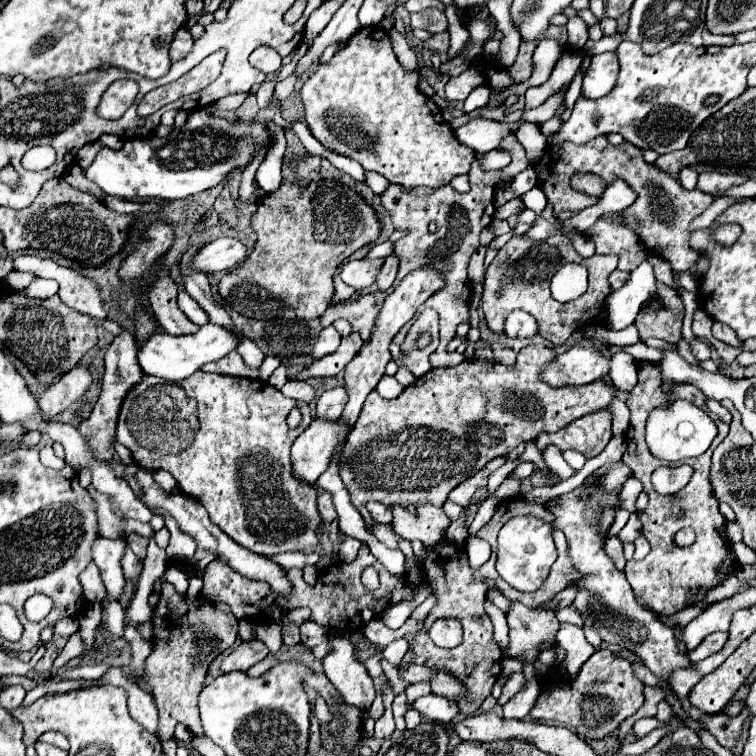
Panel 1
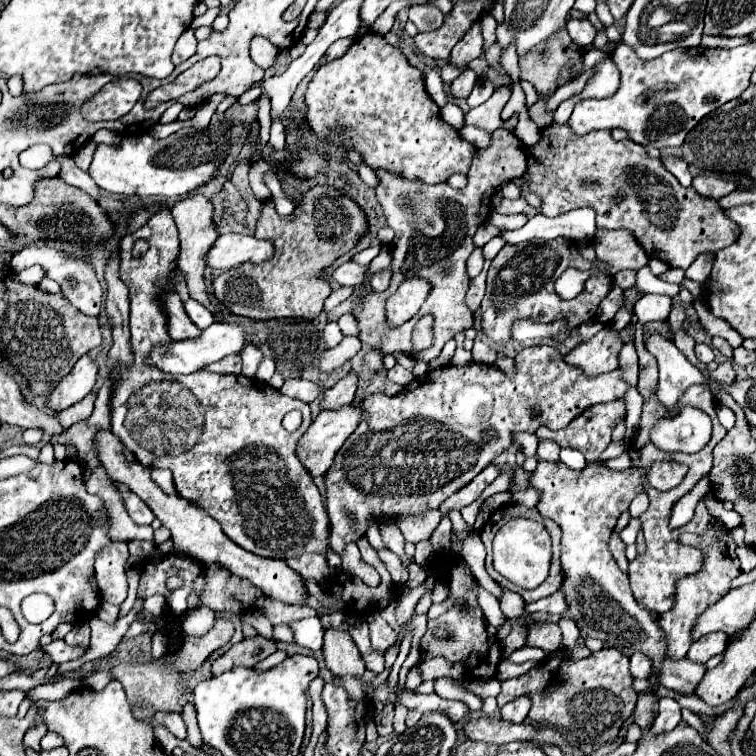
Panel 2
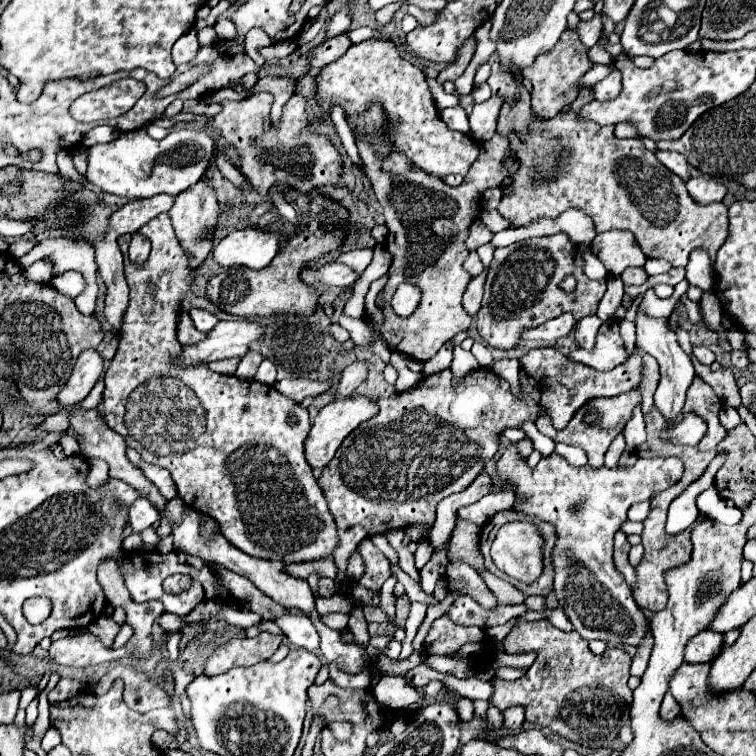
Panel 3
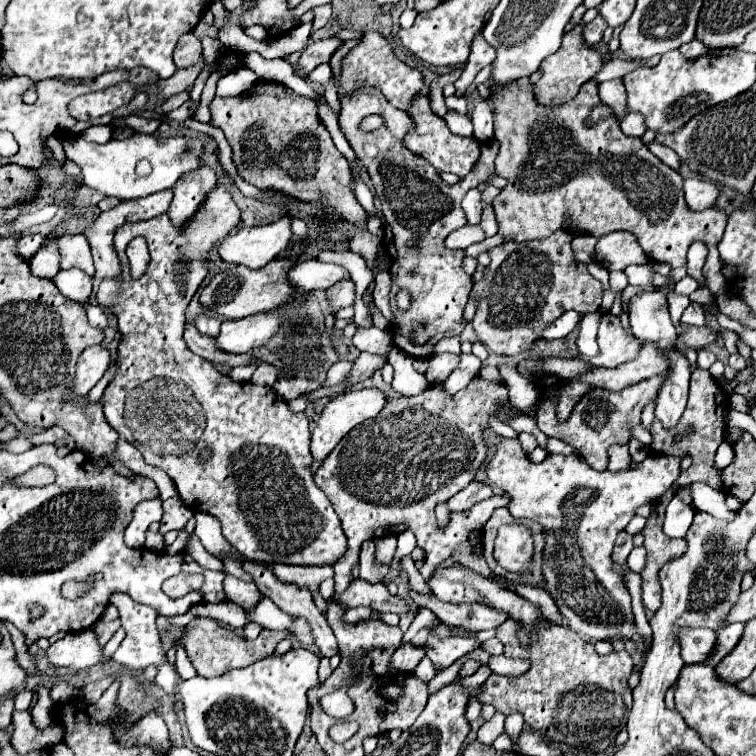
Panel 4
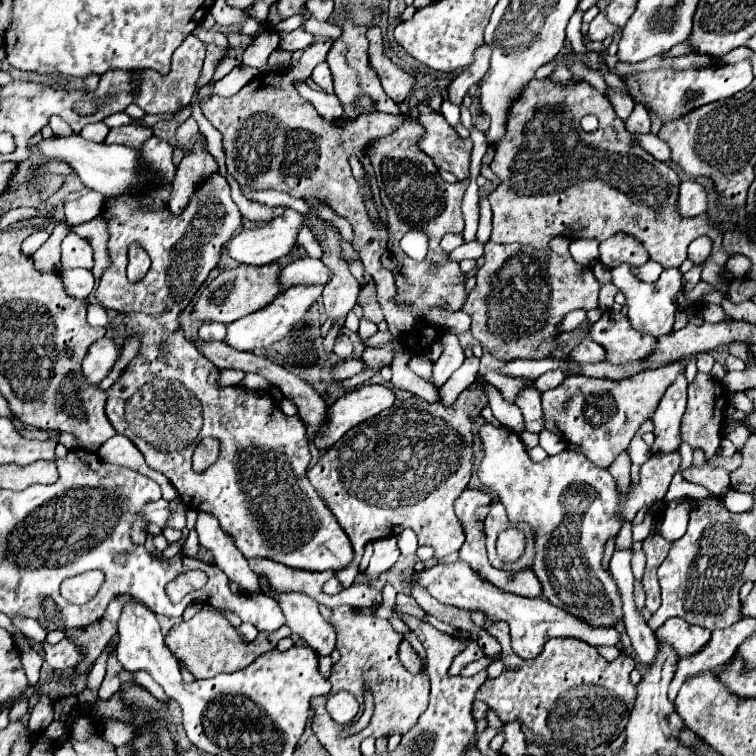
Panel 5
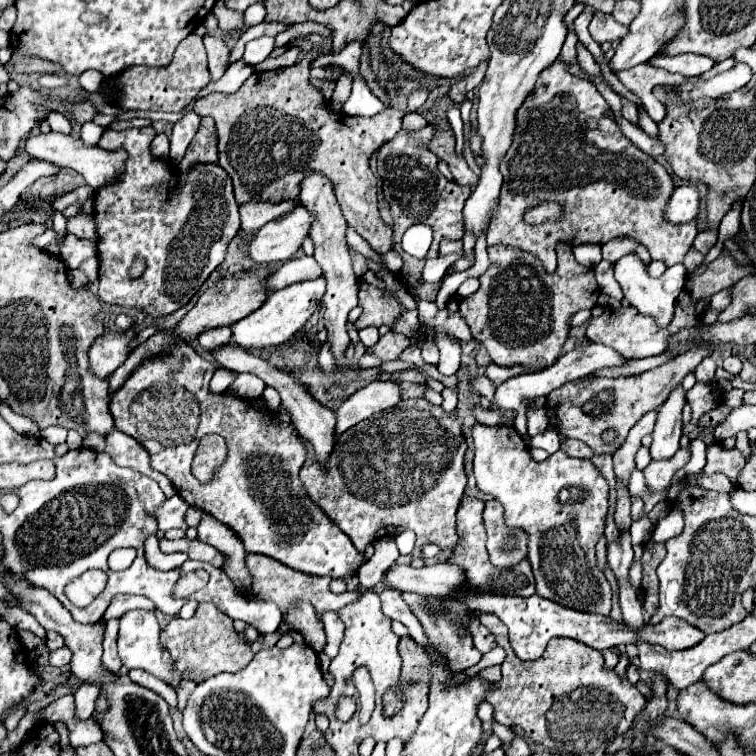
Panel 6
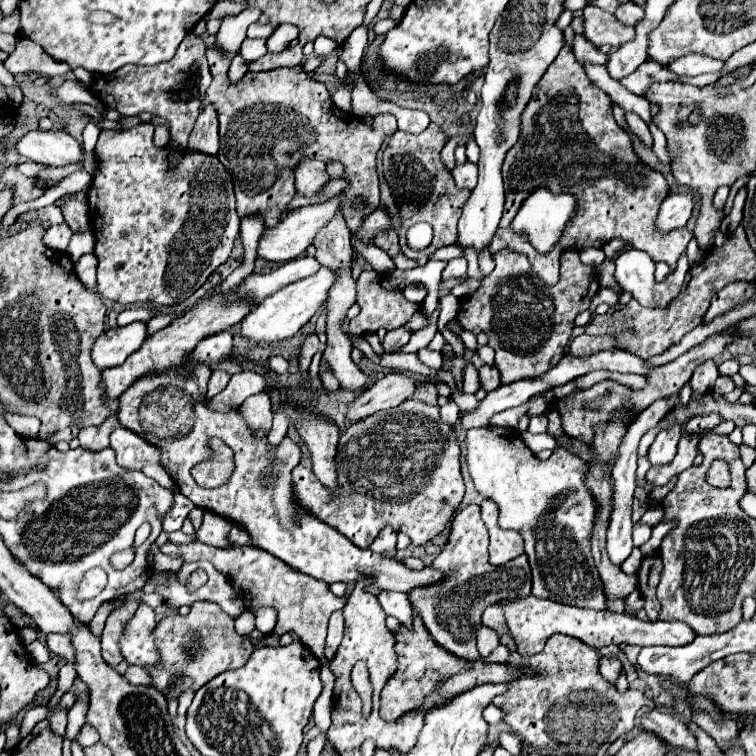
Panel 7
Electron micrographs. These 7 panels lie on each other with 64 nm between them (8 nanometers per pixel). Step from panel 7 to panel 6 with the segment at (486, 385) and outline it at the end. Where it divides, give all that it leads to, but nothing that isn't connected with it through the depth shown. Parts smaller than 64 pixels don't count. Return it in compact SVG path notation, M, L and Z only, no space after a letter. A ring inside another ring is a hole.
M490 364L484 370L484 376L494 384L494 388L500 386L502 382L506 382L510 376L518 376L518 374L520 374L520 368L500 368L496 364Z

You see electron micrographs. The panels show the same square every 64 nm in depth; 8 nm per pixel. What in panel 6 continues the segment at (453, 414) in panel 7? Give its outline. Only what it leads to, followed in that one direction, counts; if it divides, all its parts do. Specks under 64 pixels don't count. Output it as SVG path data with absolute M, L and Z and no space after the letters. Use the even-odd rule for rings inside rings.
M446 388L444 392L442 392L442 398L444 398L444 404L442 404L442 408L444 408L444 412L446 414L452 414L454 410L456 410L456 390L450 390L450 388Z

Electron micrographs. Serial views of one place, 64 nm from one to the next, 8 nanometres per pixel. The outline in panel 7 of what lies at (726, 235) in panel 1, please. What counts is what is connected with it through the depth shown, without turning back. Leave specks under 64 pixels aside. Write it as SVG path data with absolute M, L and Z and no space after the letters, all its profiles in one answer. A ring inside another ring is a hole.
M564 44L534 88L532 100L522 112L520 138L508 150L502 164L502 176L506 204L496 238L492 238L490 244L490 254L500 252L502 248L526 254L532 272L546 286L558 282L560 256L570 248L601 248L612 238L622 238L625 242L632 242L634 248L648 252L656 262L666 262L670 268L676 268L676 260L692 238L692 232L686 228L666 234L654 230L656 212L668 196L668 184L660 172L652 172L634 156L630 136L612 116L610 96L590 82L568 44ZM544 182L552 192L572 192L580 200L578 216L568 222L560 244L556 244L548 256L540 256L524 236L510 230L510 222L524 198Z

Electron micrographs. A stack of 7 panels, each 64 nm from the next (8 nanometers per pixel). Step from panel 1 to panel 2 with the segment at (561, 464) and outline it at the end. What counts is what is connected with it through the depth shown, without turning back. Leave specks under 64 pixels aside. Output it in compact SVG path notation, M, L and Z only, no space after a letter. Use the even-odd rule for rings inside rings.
M538 440L538 458L542 460L550 460L550 462L558 462L558 452L560 452L560 446L552 440Z

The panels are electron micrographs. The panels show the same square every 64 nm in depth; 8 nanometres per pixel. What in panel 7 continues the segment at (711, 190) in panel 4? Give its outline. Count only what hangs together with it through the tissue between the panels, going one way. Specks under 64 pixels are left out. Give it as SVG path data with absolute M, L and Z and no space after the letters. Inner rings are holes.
M672 194L668 196L658 212L656 218L656 230L658 232L670 232L676 228L684 228L690 214L692 214L692 196L690 194Z

